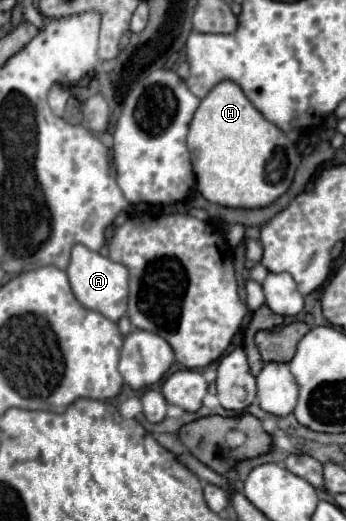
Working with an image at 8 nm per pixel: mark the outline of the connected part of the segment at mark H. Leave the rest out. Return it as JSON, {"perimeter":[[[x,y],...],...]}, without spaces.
{"perimeter":[[[220,81],[198,105],[188,131],[198,191],[224,207],[266,207],[290,187],[300,163],[294,143],[248,101],[234,81]]]}

